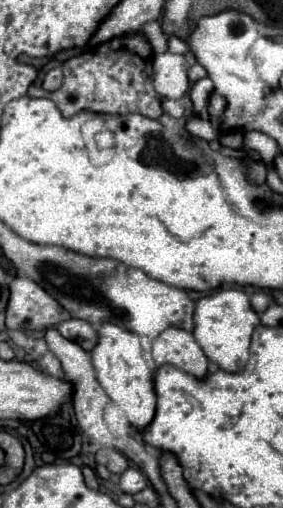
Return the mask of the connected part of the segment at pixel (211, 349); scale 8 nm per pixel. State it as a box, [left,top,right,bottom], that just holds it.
[193,289,259,373]

